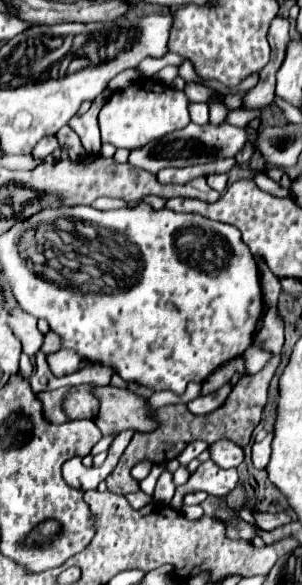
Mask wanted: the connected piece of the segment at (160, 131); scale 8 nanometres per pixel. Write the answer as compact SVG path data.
M143 78L133 82L131 86L117 90L109 96L107 104L99 112L99 128L101 128L101 142L109 142L115 148L133 150L135 146L145 146L151 138L161 138L171 130L179 130L187 126L189 110L187 110L187 96L167 84L161 84L153 78Z

